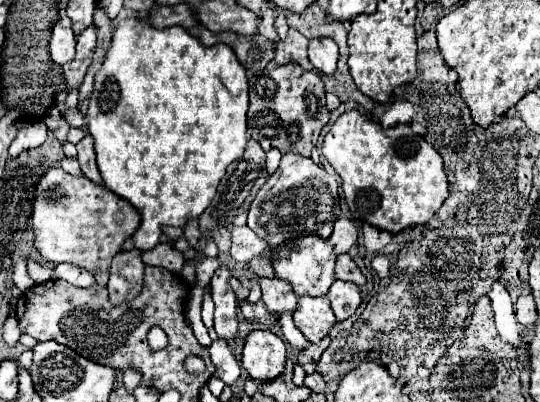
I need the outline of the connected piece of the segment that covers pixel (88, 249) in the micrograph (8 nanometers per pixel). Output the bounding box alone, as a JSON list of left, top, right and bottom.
[32,167,140,271]

